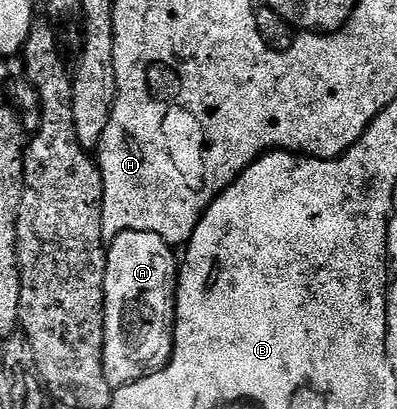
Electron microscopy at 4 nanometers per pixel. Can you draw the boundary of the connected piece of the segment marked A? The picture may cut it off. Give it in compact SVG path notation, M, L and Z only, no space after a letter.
M125 231L114 239L109 240L106 249L106 272L104 273L104 381L108 381L111 389L117 389L140 381L150 374L155 366L154 358L158 351L138 331L126 328L126 318L133 307L142 307L142 311L150 319L162 319L173 316L175 303L178 298L178 273L180 270L179 256L174 256L175 248L165 243L156 233L140 233L139 231Z

